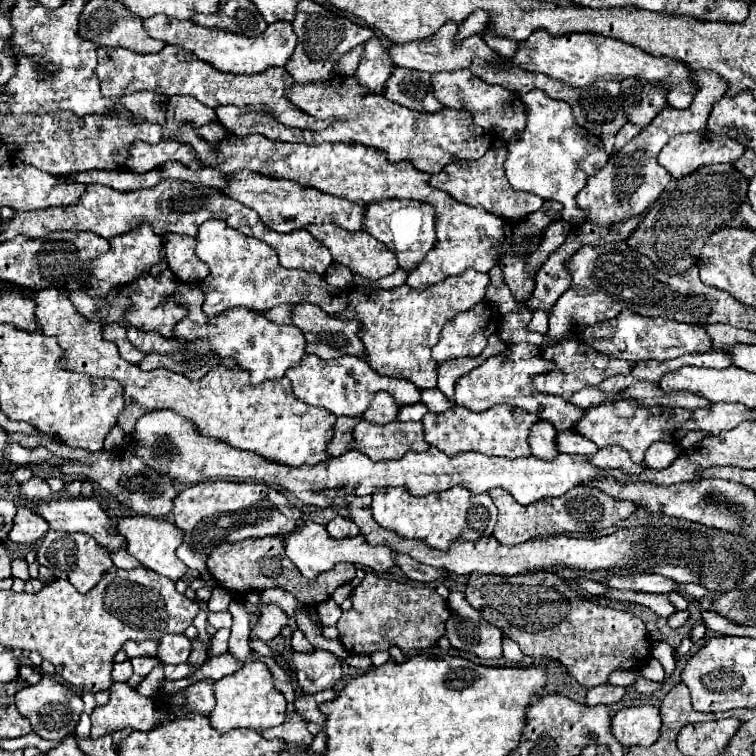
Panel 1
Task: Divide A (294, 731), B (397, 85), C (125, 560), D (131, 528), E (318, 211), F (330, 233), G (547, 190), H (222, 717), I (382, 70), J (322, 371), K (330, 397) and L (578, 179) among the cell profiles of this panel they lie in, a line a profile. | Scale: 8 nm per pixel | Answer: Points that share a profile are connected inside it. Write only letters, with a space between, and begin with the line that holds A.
A
B
C
D
E
F
G L
H
I
J K

